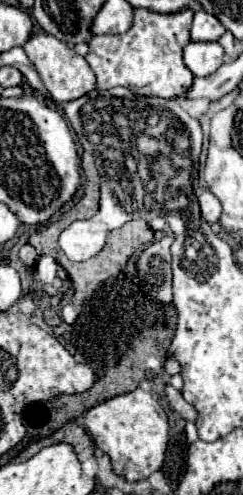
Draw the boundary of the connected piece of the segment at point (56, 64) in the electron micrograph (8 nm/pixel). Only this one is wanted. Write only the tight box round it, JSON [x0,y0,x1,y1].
[23,33,95,101]

